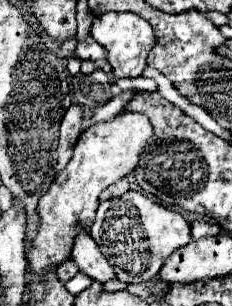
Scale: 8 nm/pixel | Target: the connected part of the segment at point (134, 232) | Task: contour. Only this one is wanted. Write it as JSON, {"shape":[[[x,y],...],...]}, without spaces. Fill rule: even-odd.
{"shape":[[[128,190],[124,196],[100,202],[90,234],[100,246],[100,252],[112,264],[116,280],[126,284],[142,284],[160,272],[164,260],[176,248],[190,242],[190,224],[182,218],[182,214],[164,208],[152,198],[140,194],[140,190]]]}

